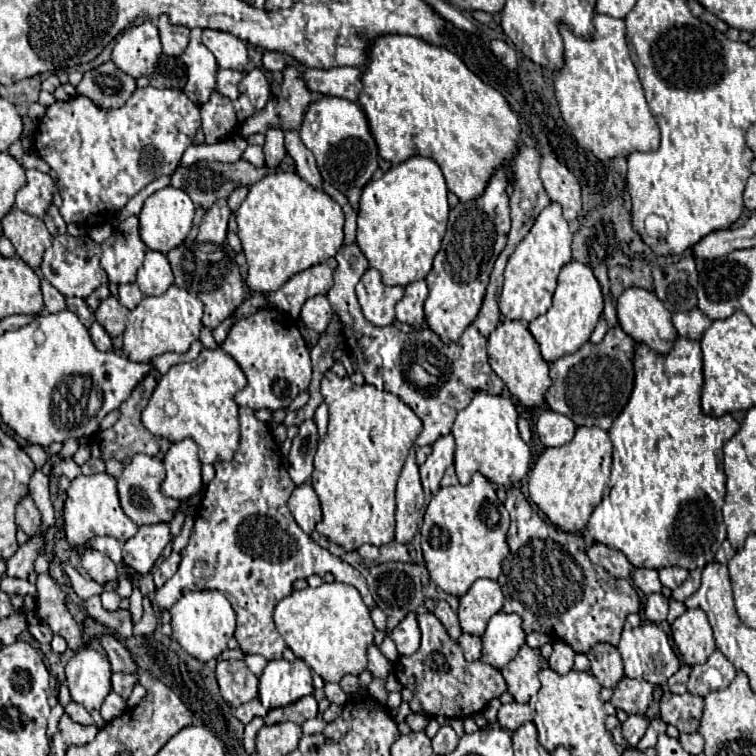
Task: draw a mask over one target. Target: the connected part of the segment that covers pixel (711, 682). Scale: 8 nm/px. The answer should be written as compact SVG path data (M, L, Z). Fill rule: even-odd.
M716 650L708 658L706 664L692 666L688 692L706 696L711 690L727 688L728 684L734 680L734 676L736 676L736 670L734 670L732 662L728 662L726 656L720 650Z

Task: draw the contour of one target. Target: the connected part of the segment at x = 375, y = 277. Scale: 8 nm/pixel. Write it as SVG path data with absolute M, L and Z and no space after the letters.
M368 268L356 284L356 294L362 306L362 314L370 324L390 326L394 322L394 306L404 296L404 288L386 286L380 278L380 272Z

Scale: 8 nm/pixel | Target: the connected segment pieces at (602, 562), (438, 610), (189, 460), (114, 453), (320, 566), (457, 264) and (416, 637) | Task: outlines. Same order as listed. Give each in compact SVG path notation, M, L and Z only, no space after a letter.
M594 542L588 548L588 558L594 564L602 566L614 578L628 578L630 572L632 572L632 564L628 562L628 558L622 552L612 550L612 548L608 548L604 544L598 544L598 542Z
M438 600L438 602L436 602L436 608L434 608L432 612L434 612L434 616L444 624L444 628L446 628L448 634L450 634L450 638L452 638L452 640L458 640L460 634L462 634L462 628L460 628L460 624L458 624L456 612L454 612L444 600Z
M192 438L174 442L166 452L164 466L166 466L166 480L162 484L164 496L188 500L202 488L200 476L202 464L198 460L198 448Z
M152 370L152 372L144 378L144 382L134 390L132 398L126 400L126 402L120 406L120 418L116 420L116 424L114 424L112 428L104 430L104 432L98 432L98 434L96 434L98 440L92 440L92 438L90 438L90 450L92 450L92 456L94 456L94 458L102 458L102 460L114 458L114 460L126 464L128 460L132 460L134 454L140 454L140 452L142 452L142 454L154 456L154 454L158 452L158 440L156 440L156 436L154 436L152 432L148 432L148 430L142 426L142 422L140 422L140 412L144 410L146 402L150 400L152 390L156 388L158 380L160 380L160 372L158 372L158 370Z
M240 408L240 448L230 462L218 462L214 466L216 476L206 486L206 496L200 502L190 542L180 552L182 562L178 572L158 588L154 596L160 604L158 610L170 610L186 592L222 592L238 616L234 636L240 650L244 656L260 654L266 660L280 660L286 650L286 642L276 632L272 612L282 598L292 594L296 580L332 572L336 582L354 586L368 608L374 606L366 578L354 566L318 546L292 518L286 500L294 490L294 482L282 466L280 448L268 424L256 420L254 410Z
M500 170L492 176L488 188L478 200L460 202L450 210L448 230L442 240L442 248L434 258L434 266L426 276L428 298L424 304L426 324L438 334L444 344L458 342L462 332L474 322L482 306L490 272L498 254L506 246L510 228L510 198L508 198L508 176Z
M408 614L390 634L396 644L400 656L410 656L420 648L420 628L416 622L416 614Z

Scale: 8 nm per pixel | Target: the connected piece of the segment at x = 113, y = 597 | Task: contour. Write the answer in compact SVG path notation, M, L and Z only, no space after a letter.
M104 592L104 594L102 594L102 606L104 606L104 610L108 610L108 612L118 610L118 606L120 606L120 596L118 596L116 592Z

